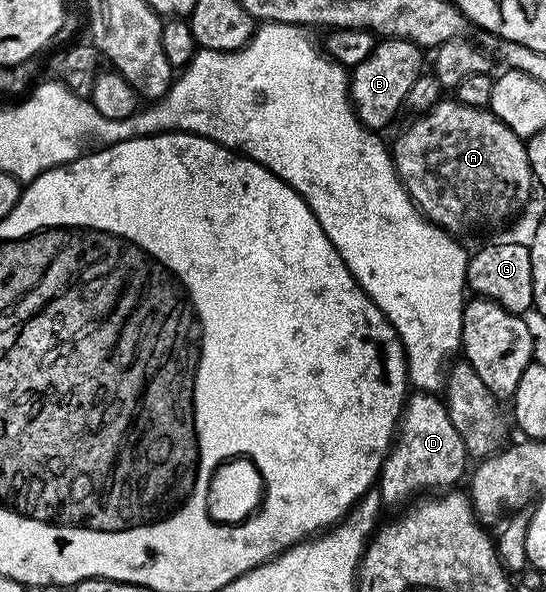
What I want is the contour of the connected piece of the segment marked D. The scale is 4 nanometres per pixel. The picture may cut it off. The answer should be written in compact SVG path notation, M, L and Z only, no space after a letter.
M414 390L401 408L401 421L397 425L393 445L381 467L379 490L382 504L386 508L400 508L422 493L456 488L460 484L457 482L466 478L465 462L463 437L459 437L455 425L451 425L444 398L431 391Z

